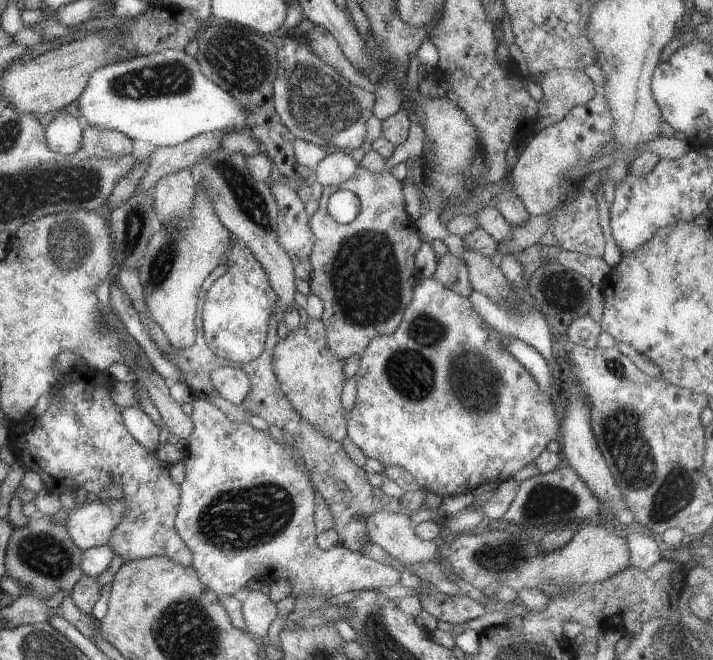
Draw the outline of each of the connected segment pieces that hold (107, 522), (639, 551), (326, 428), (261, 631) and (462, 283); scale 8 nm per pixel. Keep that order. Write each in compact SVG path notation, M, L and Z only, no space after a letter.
M102 499L66 511L67 516L63 525L71 540L82 551L107 544L113 530L113 522L111 511Z
M632 527L625 540L630 556L629 565L646 569L661 558L662 545L645 530Z
M307 319L298 328L288 331L287 336L278 339L272 350L272 367L279 389L302 419L312 425L328 439L346 440L344 410L339 395L344 385L343 364L327 346L324 324L320 319Z
M248 591L241 599L241 614L245 632L257 642L266 638L267 628L278 615L276 603L260 591Z
M448 253L437 259L432 277L441 285L464 297L467 297L473 289L468 279L465 263Z

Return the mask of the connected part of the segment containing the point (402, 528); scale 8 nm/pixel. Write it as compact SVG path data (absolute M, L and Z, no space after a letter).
M377 511L365 521L366 533L371 543L377 544L388 556L397 559L405 567L423 561L437 561L442 554L437 553L435 544L415 536L405 511Z

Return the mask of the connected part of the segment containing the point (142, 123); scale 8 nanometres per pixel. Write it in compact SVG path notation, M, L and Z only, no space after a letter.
M165 49L150 55L117 61L95 69L85 88L76 98L79 120L85 126L117 131L133 140L143 140L155 147L166 147L181 143L199 133L211 131L247 131L244 124L246 110L229 93L205 78L197 61L184 51Z

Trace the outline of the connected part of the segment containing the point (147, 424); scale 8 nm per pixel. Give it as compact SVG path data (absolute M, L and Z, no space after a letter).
M137 405L121 409L122 419L129 434L147 450L158 450L160 427Z

